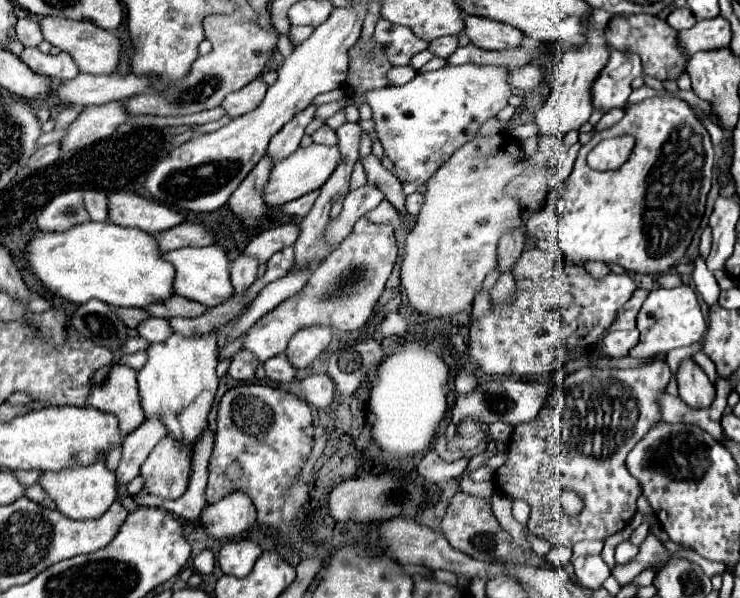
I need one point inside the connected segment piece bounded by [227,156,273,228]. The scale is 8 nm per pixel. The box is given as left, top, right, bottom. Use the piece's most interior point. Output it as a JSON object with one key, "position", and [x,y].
{"position":[247,203]}

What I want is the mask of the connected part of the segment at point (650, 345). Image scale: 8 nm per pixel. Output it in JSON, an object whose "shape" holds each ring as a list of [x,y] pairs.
{"shape":[[[681,284],[677,288],[665,290],[665,288],[655,288],[651,290],[649,298],[645,300],[639,316],[637,316],[637,330],[641,332],[639,344],[629,352],[633,358],[649,358],[649,356],[659,356],[667,354],[673,348],[689,346],[693,342],[699,342],[707,330],[701,306],[697,302],[697,296],[693,288]]]}

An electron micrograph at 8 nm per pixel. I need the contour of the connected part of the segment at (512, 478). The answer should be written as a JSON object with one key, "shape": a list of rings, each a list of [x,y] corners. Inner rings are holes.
{"shape":[[[655,360],[647,366],[639,366],[639,368],[625,368],[625,370],[619,370],[619,368],[581,368],[569,376],[565,376],[561,380],[561,384],[555,384],[551,390],[549,390],[549,396],[539,412],[539,416],[535,420],[531,420],[529,424],[519,424],[515,426],[515,432],[509,440],[509,450],[507,450],[507,460],[501,468],[497,468],[495,472],[495,486],[499,492],[503,492],[505,496],[513,498],[513,500],[523,500],[531,506],[531,514],[529,514],[529,520],[527,520],[527,528],[533,536],[537,538],[545,538],[551,546],[573,546],[575,542],[581,542],[581,540],[607,540],[611,534],[615,532],[621,532],[633,518],[635,514],[635,502],[637,498],[641,496],[641,484],[637,482],[637,478],[633,478],[625,466],[625,458],[627,454],[633,450],[633,444],[637,444],[657,422],[661,422],[661,406],[659,406],[659,396],[665,392],[667,384],[671,382],[671,370],[667,366],[665,360]],[[565,490],[577,490],[581,492],[581,496],[585,496],[585,512],[581,512],[581,516],[565,516],[565,512],[561,512],[561,506],[559,506],[559,500],[557,496]]]}

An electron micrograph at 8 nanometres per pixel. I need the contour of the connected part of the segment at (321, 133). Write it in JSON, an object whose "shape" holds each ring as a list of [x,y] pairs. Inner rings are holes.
{"shape":[[[323,124],[311,138],[313,138],[313,142],[317,142],[317,144],[329,144],[329,146],[337,142],[335,130],[331,130],[327,124]]]}

